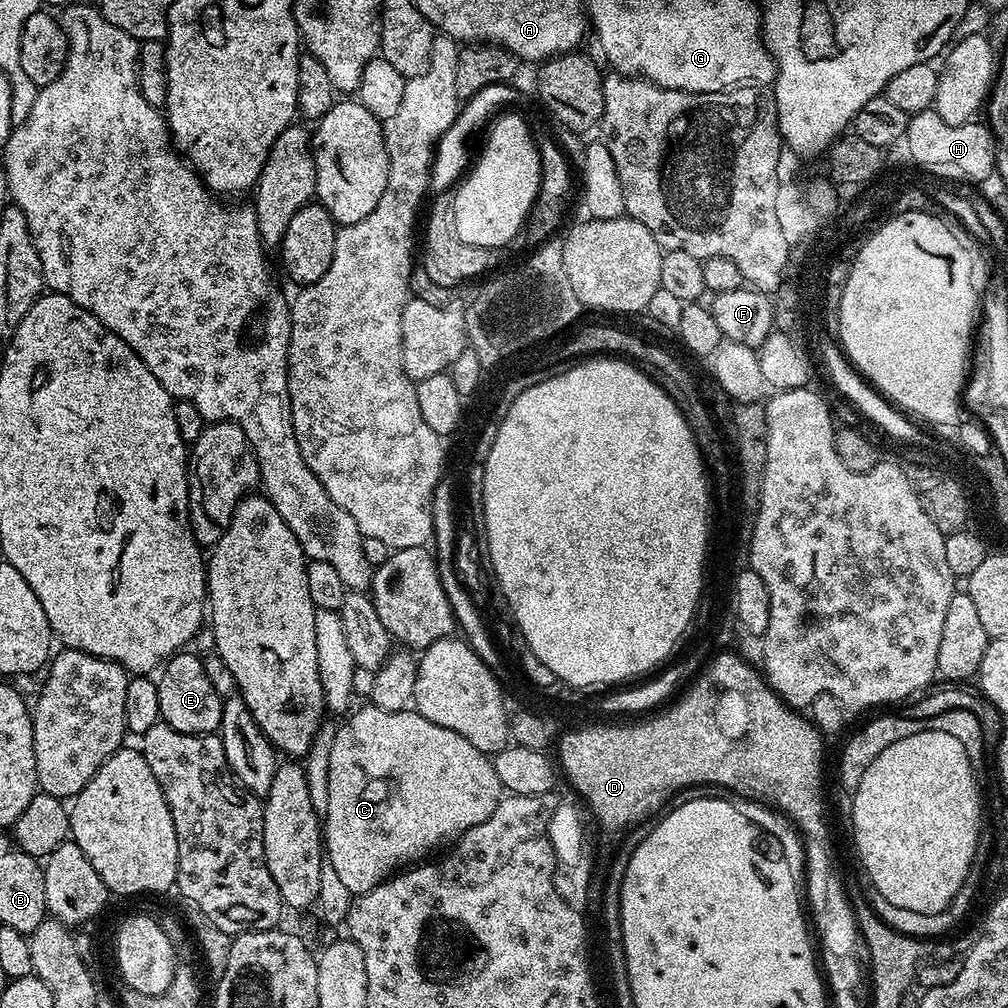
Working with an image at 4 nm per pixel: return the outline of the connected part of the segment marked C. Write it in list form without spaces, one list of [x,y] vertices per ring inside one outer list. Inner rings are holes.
[[[367,707],[361,712],[353,711],[347,717],[349,720],[336,729],[328,771],[330,806],[322,817],[326,862],[334,866],[338,878],[353,896],[374,890],[374,886],[397,870],[423,861],[427,857],[424,855],[439,844],[455,841],[466,830],[486,822],[502,795],[495,763],[470,746],[462,734],[430,722],[415,710],[387,712]]]

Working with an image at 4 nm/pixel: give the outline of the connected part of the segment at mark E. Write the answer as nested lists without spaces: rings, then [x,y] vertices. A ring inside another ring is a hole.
[[[188,650],[177,652],[163,665],[156,680],[156,689],[163,723],[169,724],[171,728],[182,734],[207,736],[219,733],[224,700],[218,694],[218,690],[214,690],[214,682],[206,678],[204,662],[199,655],[191,656]]]

